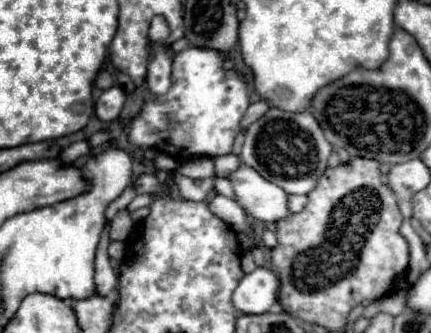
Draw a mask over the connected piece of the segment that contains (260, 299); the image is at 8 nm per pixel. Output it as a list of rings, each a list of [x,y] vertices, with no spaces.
[[[255,268],[239,282],[231,302],[239,314],[265,314],[275,308],[277,290],[277,276],[267,268]]]

